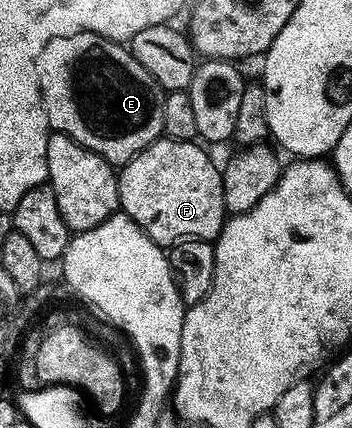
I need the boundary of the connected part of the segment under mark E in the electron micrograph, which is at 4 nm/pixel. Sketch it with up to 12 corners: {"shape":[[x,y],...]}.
{"shape":[[85,30],[37,58],[50,131],[110,164],[162,137],[166,91]]}

